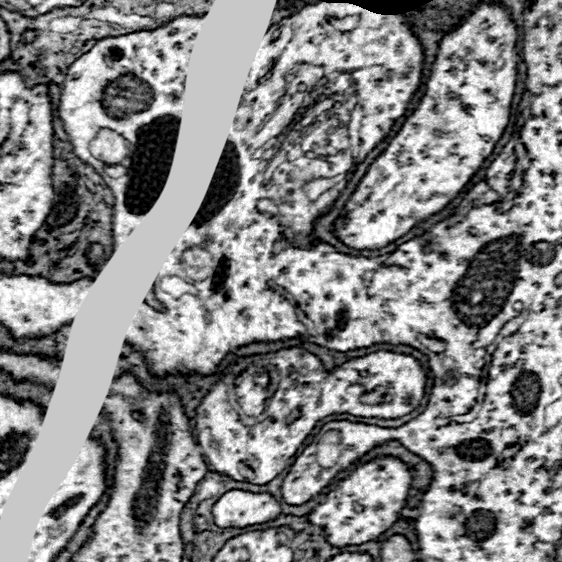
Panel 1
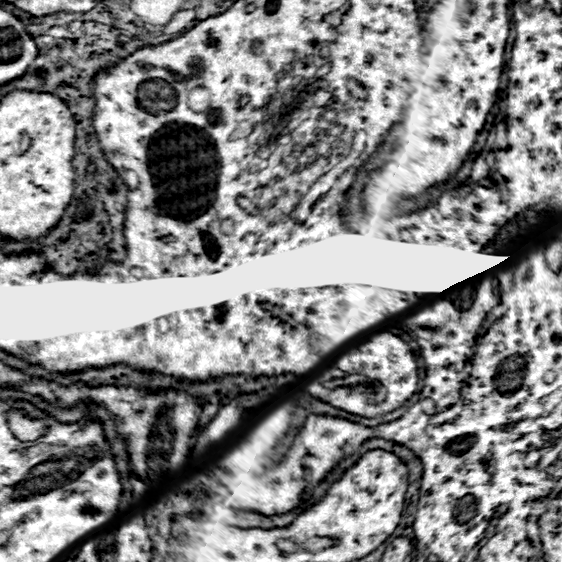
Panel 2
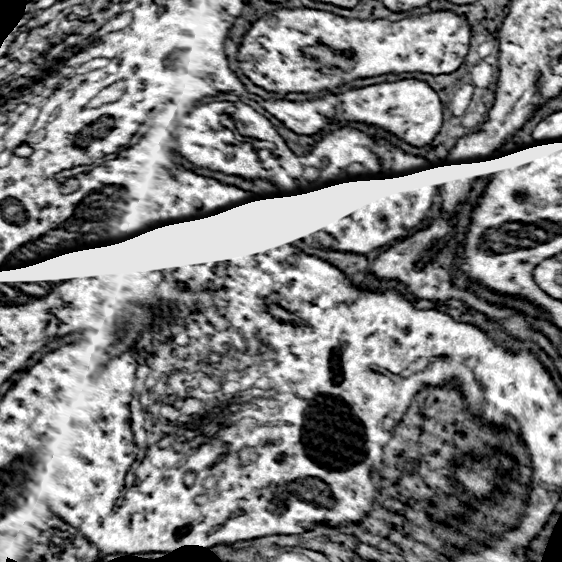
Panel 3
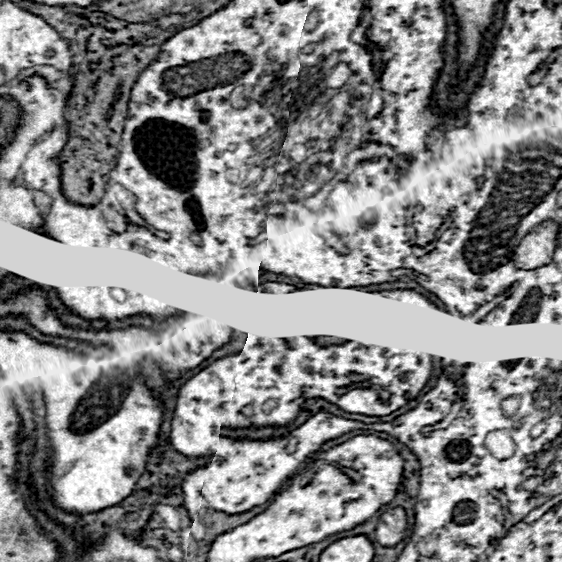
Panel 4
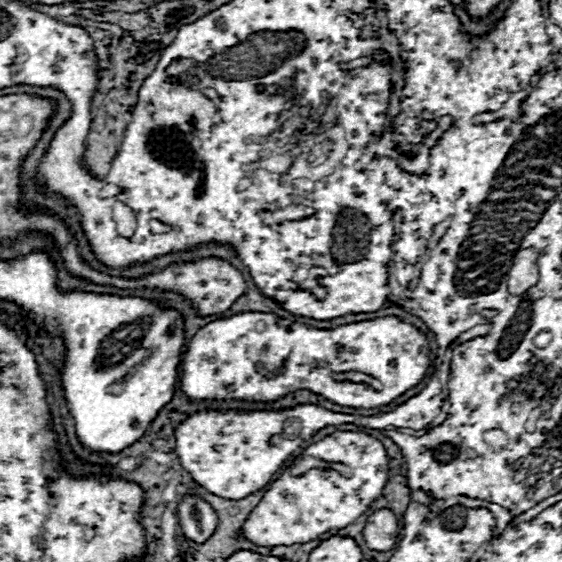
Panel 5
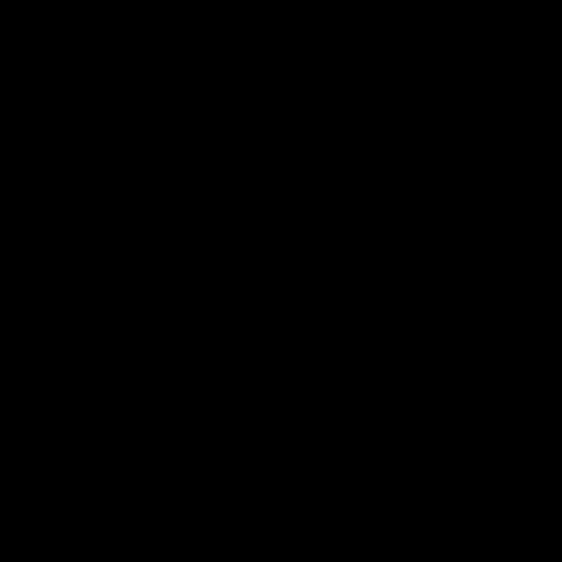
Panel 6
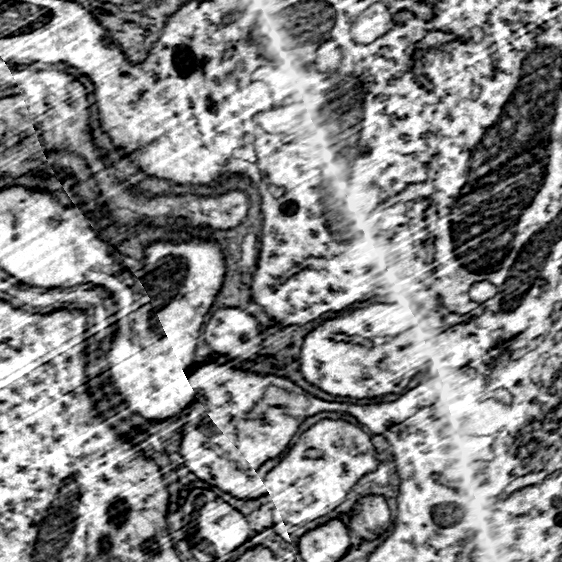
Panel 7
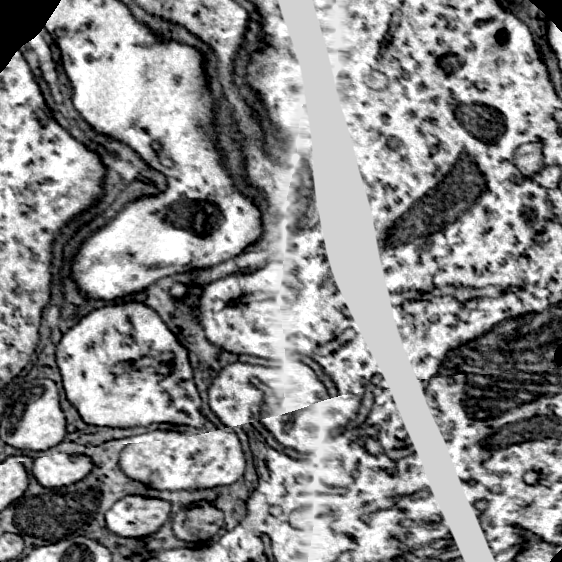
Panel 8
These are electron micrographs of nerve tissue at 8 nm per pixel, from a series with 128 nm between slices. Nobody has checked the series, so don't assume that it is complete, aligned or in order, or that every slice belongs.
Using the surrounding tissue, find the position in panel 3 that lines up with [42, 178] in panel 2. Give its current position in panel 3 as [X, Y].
[467, 471]

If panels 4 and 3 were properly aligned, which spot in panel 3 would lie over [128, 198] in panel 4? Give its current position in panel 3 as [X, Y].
[391, 410]

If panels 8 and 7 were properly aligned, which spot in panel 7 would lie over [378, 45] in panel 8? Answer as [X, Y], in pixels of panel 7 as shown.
[202, 42]

